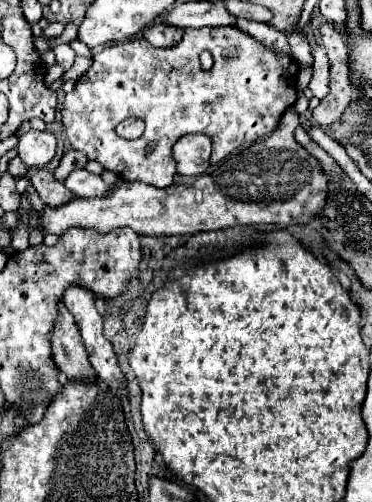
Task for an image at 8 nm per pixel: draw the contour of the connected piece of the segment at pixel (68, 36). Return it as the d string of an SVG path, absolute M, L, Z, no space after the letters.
M67 23L64 25L64 31L61 36L51 40L51 48L57 44L70 44L70 42L77 38L78 27L74 23Z

